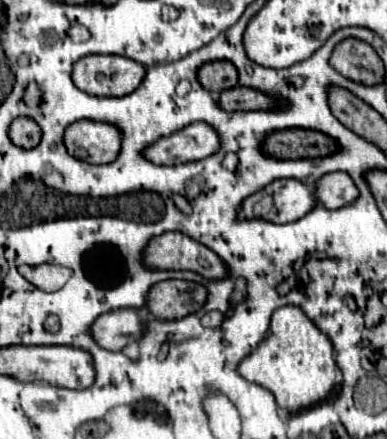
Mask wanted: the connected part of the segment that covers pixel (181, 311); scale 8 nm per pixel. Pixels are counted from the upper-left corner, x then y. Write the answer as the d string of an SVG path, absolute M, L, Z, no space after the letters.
M162 281L148 293L148 309L156 319L182 319L206 303L206 287L194 281Z

